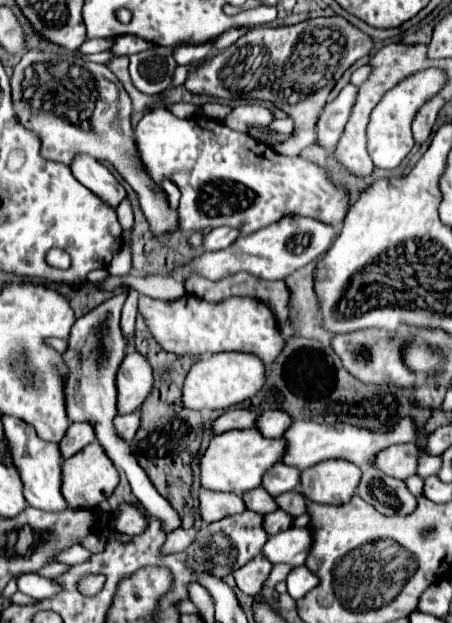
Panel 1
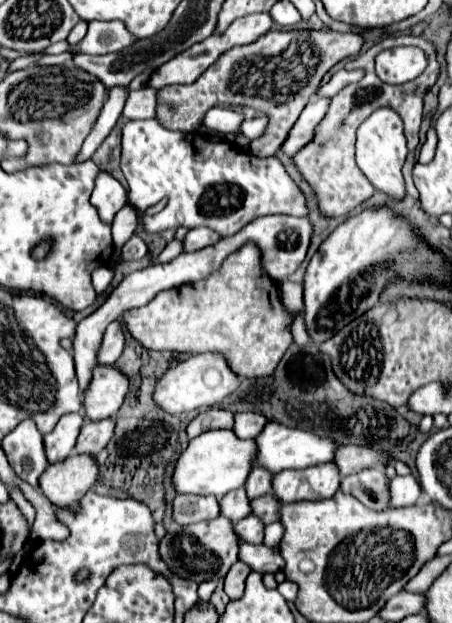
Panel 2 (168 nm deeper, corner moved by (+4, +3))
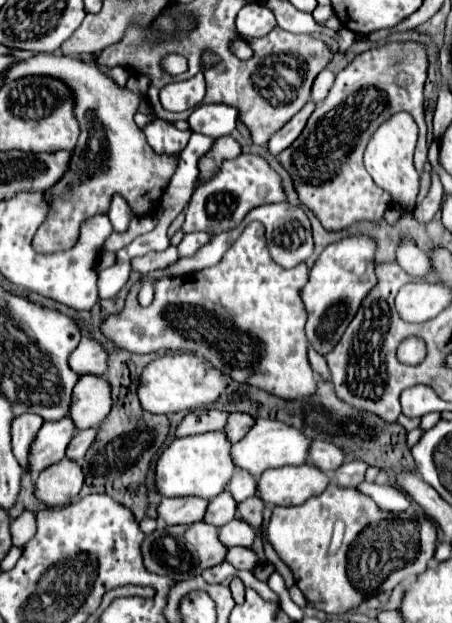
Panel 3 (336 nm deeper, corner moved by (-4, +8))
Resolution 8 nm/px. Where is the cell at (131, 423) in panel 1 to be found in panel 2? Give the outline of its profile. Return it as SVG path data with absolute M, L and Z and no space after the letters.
M100 419L100 421L86 421L82 425L80 439L76 443L76 453L90 453L98 455L114 437L116 421L114 419Z

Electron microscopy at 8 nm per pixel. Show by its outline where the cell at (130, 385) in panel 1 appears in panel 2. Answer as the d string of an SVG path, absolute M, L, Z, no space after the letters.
M98 365L92 377L92 387L82 395L86 417L92 421L114 417L124 403L128 383L128 375L116 365Z

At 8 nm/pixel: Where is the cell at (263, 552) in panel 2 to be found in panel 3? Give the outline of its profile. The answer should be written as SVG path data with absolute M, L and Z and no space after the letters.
M236 546L236 548L228 548L228 554L224 560L230 562L236 570L250 570L258 562L258 556L250 548Z

